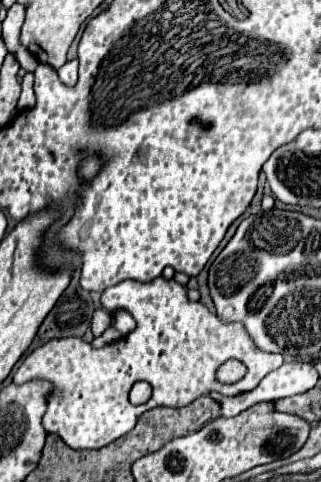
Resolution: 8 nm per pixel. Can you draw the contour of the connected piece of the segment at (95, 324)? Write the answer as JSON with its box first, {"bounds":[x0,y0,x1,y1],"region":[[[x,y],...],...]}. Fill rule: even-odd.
{"bounds":[91,308,110,337],"region":[[[102,308],[97,309],[91,320],[91,331],[94,337],[99,337],[110,326],[110,315]]]}

